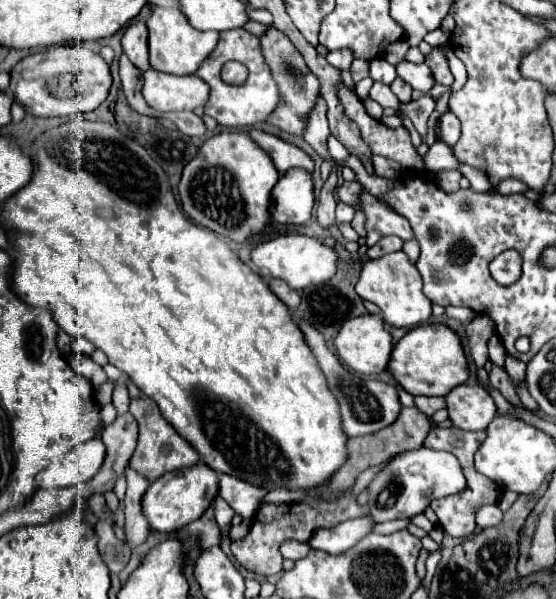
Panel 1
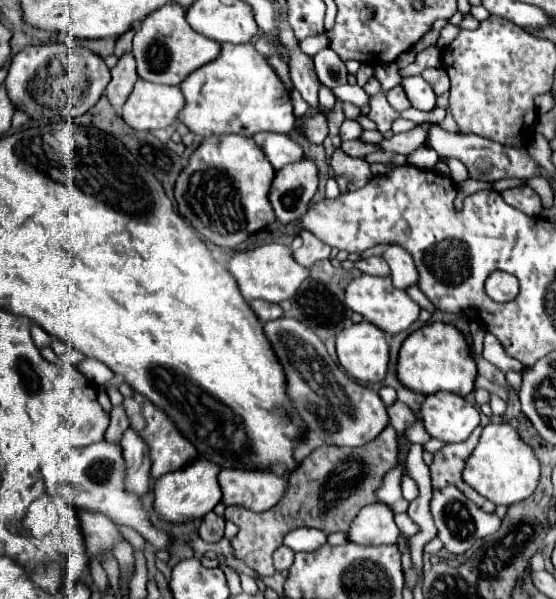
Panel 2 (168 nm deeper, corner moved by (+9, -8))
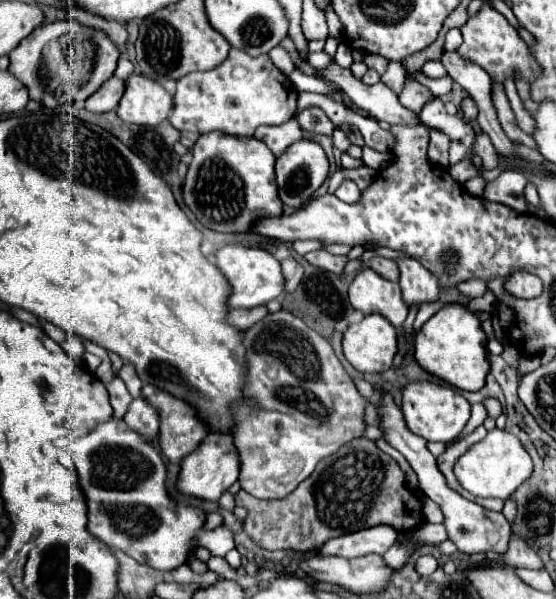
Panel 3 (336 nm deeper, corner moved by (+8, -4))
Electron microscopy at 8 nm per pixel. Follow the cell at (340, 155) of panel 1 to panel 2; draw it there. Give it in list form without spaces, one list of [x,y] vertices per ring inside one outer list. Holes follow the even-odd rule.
[[[312,116],[310,120],[306,120],[304,124],[304,130],[306,130],[306,138],[312,142],[312,144],[322,144],[324,138],[328,136],[328,122],[324,116]]]

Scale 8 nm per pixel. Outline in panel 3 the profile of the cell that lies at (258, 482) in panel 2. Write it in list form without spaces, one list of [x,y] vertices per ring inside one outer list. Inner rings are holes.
[[[289,310],[267,314],[261,322],[243,332],[245,346],[245,386],[243,400],[233,408],[235,446],[241,456],[239,484],[251,496],[261,500],[285,498],[301,480],[305,480],[321,458],[327,458],[345,442],[359,438],[365,430],[365,398],[353,386],[349,374],[337,360],[329,340],[311,330]]]

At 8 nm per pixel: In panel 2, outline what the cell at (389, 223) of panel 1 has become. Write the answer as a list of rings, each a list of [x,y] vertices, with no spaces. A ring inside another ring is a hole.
[[[380,244],[380,246],[372,246],[372,248],[364,250],[364,254],[360,254],[360,256],[362,258],[382,256],[390,266],[390,276],[392,276],[394,286],[398,286],[402,290],[406,286],[410,286],[410,284],[416,284],[416,280],[418,280],[418,272],[416,272],[414,260],[402,246]]]

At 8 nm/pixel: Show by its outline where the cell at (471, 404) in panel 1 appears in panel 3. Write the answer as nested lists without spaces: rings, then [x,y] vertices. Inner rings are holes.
[[[409,382],[401,390],[401,412],[405,418],[407,428],[425,438],[427,442],[451,442],[455,440],[461,430],[465,428],[469,416],[471,416],[471,406],[469,402],[459,394],[457,388],[439,384],[439,382]]]

